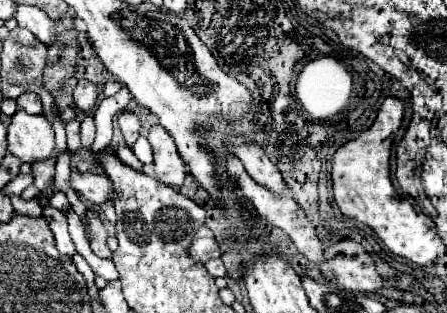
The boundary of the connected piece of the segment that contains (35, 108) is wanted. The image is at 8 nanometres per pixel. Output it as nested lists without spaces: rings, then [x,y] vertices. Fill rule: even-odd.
[[[21,95],[21,99],[17,99],[17,105],[19,109],[27,111],[27,113],[33,113],[33,115],[41,115],[43,113],[43,103],[39,99],[39,95]]]

